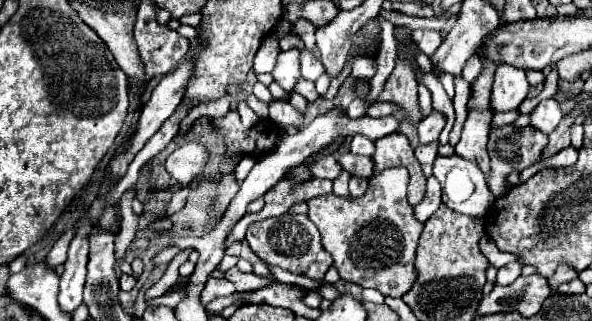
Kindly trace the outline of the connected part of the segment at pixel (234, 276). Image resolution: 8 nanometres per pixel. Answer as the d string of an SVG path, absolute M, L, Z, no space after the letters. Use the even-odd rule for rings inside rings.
M237 268L227 270L225 278L229 282L233 282L237 290L259 290L259 288L265 288L265 286L271 286L277 282L273 278L265 278L265 276L257 276L257 274L243 274Z

